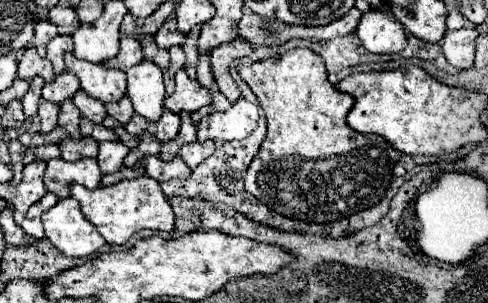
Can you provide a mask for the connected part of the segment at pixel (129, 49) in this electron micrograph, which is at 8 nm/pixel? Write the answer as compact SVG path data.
M122 34L118 56L112 58L112 60L106 60L104 64L106 64L108 68L120 68L120 70L126 72L126 70L132 68L138 60L144 60L144 54L142 54L142 46L140 46L140 42L138 42L134 36Z

